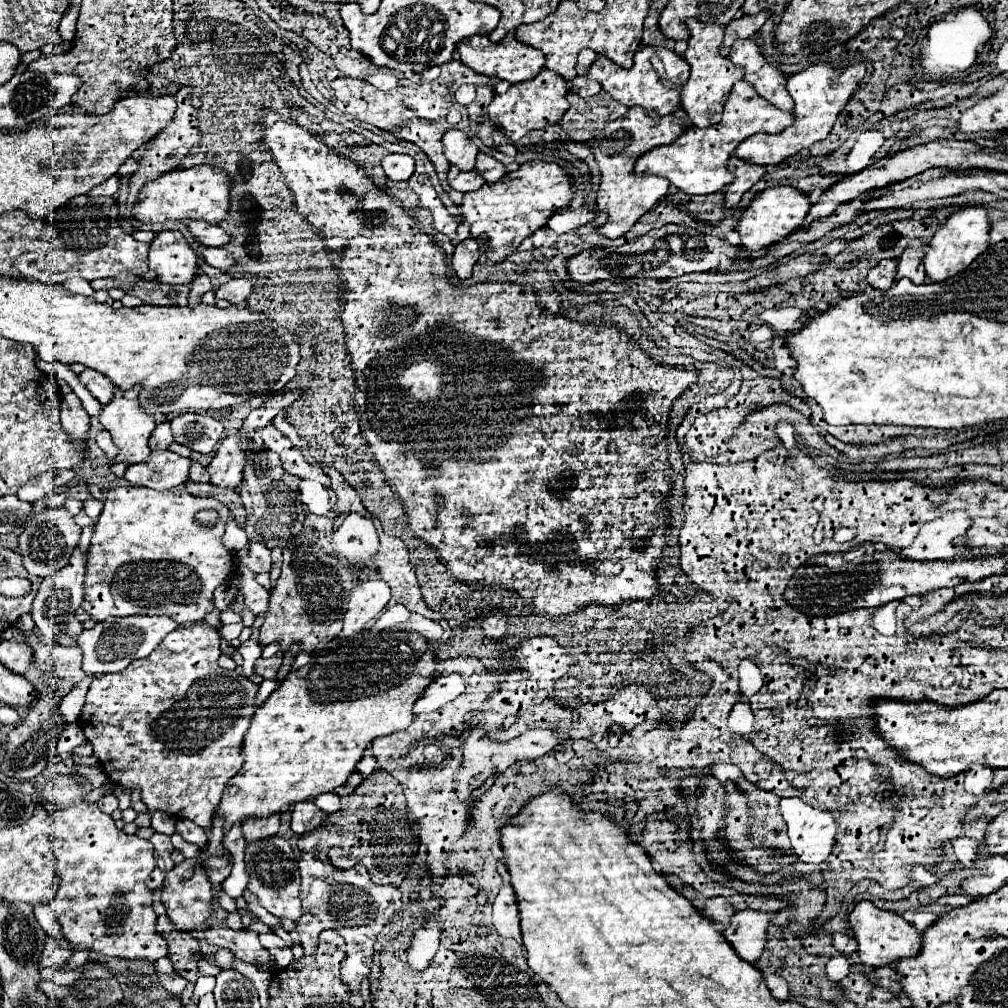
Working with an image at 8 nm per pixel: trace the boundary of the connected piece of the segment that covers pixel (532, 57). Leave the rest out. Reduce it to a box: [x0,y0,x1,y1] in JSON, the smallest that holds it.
[456,31,544,83]

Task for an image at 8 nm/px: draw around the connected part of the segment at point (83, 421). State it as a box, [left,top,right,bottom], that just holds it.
[62,393,90,441]

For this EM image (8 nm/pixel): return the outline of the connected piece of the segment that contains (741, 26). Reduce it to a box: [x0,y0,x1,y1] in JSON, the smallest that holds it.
[720,11,772,57]

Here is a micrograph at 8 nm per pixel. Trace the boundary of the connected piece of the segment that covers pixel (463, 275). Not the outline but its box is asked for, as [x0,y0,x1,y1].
[452,237,480,281]

